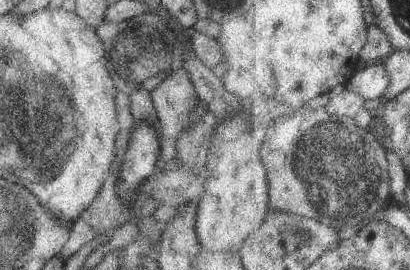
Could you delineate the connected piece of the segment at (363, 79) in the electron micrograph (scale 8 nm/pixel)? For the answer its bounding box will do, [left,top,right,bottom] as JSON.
[348,60,391,99]

